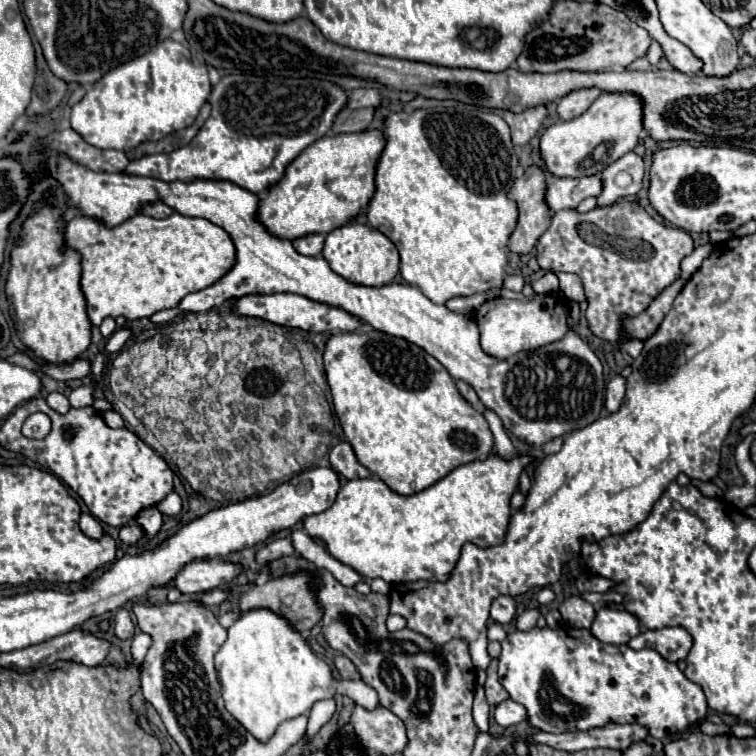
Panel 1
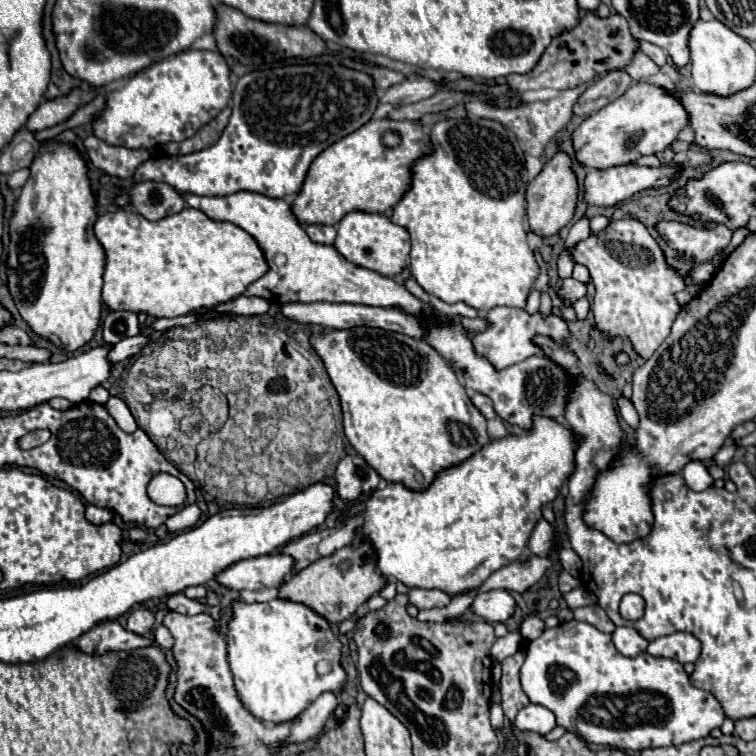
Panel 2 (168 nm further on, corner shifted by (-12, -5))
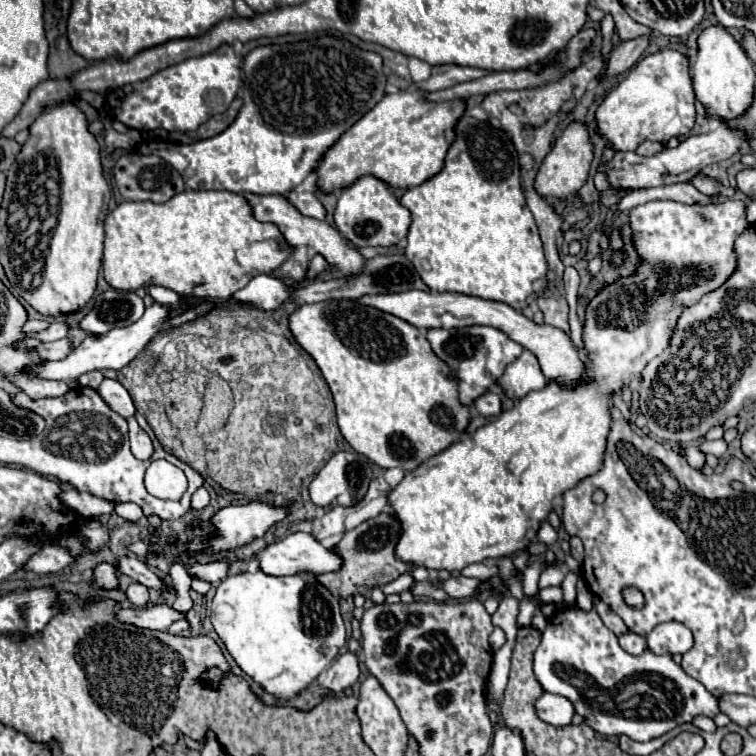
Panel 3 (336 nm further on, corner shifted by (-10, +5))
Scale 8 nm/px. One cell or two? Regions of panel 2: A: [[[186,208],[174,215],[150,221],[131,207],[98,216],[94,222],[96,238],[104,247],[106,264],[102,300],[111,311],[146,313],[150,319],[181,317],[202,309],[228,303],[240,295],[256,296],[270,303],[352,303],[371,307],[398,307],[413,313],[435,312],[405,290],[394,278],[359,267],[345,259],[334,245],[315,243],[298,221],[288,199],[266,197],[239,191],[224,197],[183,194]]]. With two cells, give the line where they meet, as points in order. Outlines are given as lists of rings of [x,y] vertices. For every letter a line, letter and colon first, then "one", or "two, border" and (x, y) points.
A: two, border (186, 205), (199, 208), (214, 220), (237, 224), (260, 247), (268, 269), (243, 293)

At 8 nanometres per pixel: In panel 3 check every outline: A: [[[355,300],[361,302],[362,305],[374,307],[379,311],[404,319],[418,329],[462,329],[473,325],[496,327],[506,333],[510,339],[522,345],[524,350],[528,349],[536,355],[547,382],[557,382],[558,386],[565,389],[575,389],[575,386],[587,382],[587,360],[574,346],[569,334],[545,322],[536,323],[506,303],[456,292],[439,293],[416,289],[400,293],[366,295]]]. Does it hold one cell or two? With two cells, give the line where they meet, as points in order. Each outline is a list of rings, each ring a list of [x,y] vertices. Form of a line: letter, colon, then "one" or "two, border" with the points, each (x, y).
A: one

